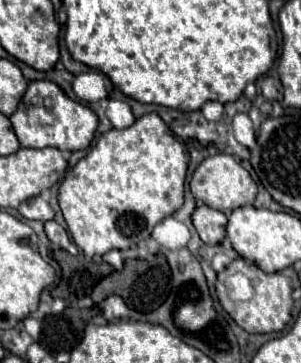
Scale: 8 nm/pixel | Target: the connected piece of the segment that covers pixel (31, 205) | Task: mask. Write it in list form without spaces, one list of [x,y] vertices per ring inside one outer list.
[[[42,197],[26,199],[24,203],[20,203],[18,213],[20,213],[22,217],[26,217],[26,219],[34,219],[34,221],[42,221],[42,223],[54,219],[52,207],[50,207]]]

